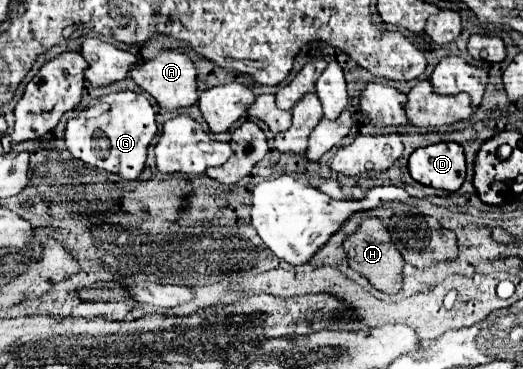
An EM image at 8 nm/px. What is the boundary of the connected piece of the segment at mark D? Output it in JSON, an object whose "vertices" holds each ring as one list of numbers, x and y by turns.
{"vertices":[[438,142,418,148,408,160,408,170,420,184,456,192,466,176,464,148,456,142]]}

